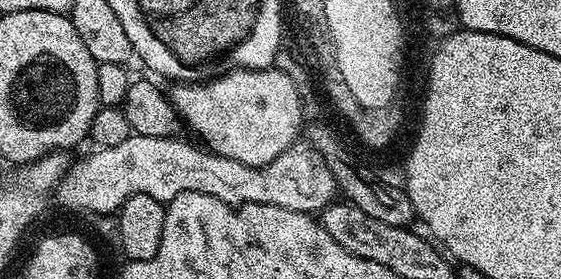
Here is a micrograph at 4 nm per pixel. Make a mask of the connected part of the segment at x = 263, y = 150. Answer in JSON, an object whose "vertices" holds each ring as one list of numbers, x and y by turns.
{"vertices":[[231,70,207,82,183,82,172,88,171,101,178,118,201,137,200,145,210,154,248,166,266,166,298,141,303,94,279,70]]}

